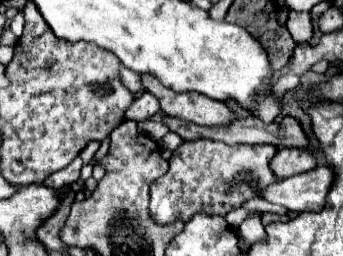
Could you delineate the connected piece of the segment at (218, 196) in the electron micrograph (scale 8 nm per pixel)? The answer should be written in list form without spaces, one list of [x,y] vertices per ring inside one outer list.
[[[196,140],[196,142],[184,142],[178,146],[170,158],[170,170],[158,178],[152,188],[150,188],[150,214],[158,224],[172,224],[174,220],[188,222],[194,214],[206,212],[206,214],[218,214],[226,216],[230,210],[236,210],[244,206],[244,202],[258,198],[260,190],[266,190],[270,184],[278,182],[276,174],[270,168],[270,160],[276,154],[276,148],[270,144],[238,144],[238,146],[228,146],[224,142],[216,140]]]

